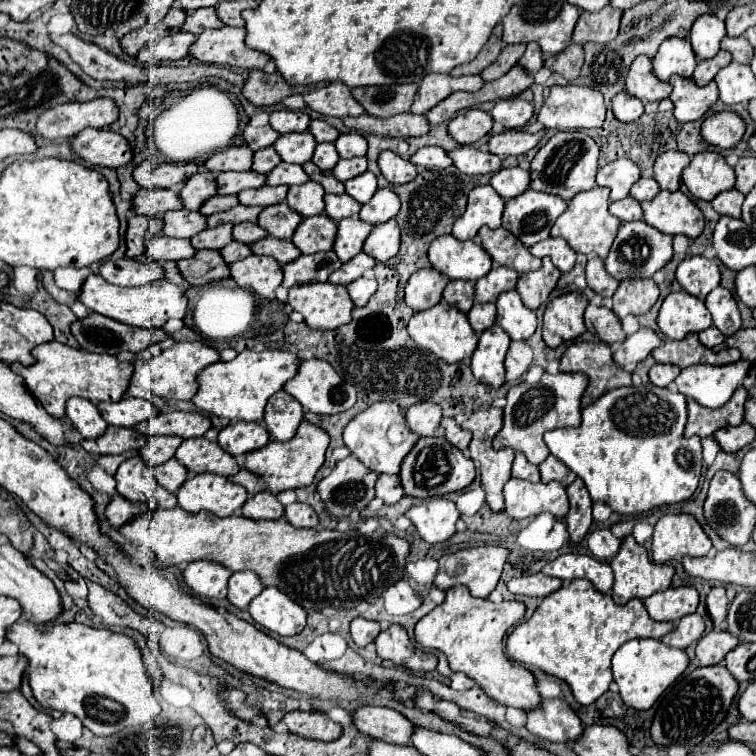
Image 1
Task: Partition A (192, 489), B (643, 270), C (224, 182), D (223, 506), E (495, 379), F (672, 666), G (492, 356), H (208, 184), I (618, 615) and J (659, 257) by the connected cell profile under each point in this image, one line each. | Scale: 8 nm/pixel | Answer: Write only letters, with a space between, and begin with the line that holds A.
A D
B J
C
E G
F
H
I

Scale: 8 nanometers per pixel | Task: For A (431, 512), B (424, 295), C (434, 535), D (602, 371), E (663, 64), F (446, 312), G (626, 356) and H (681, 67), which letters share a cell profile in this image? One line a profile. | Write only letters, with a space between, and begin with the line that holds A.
A C
B
D
E H
F
G

